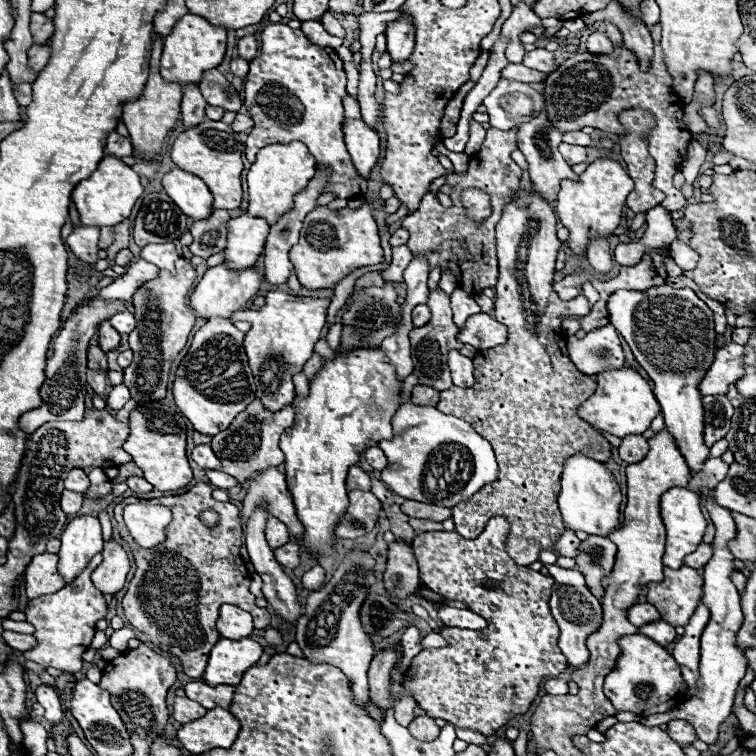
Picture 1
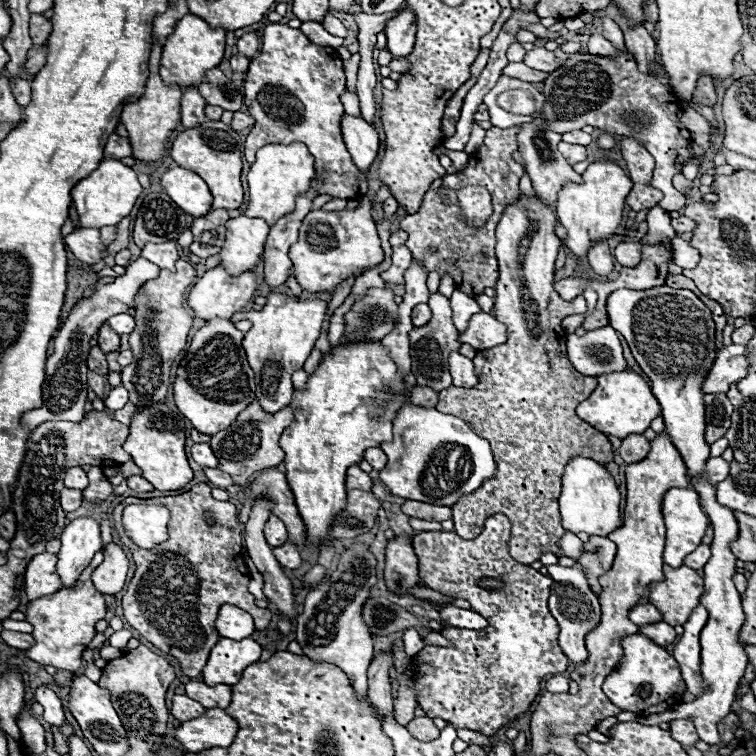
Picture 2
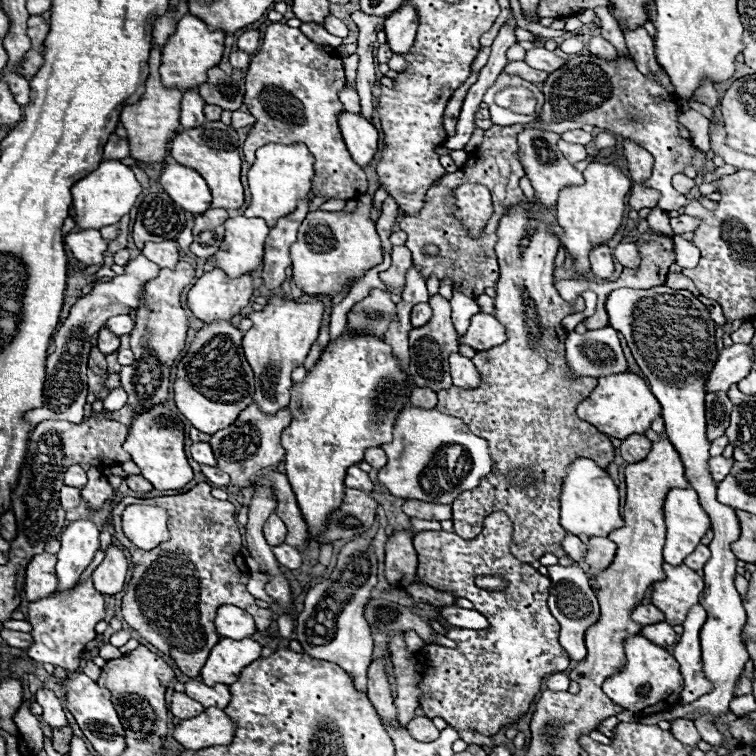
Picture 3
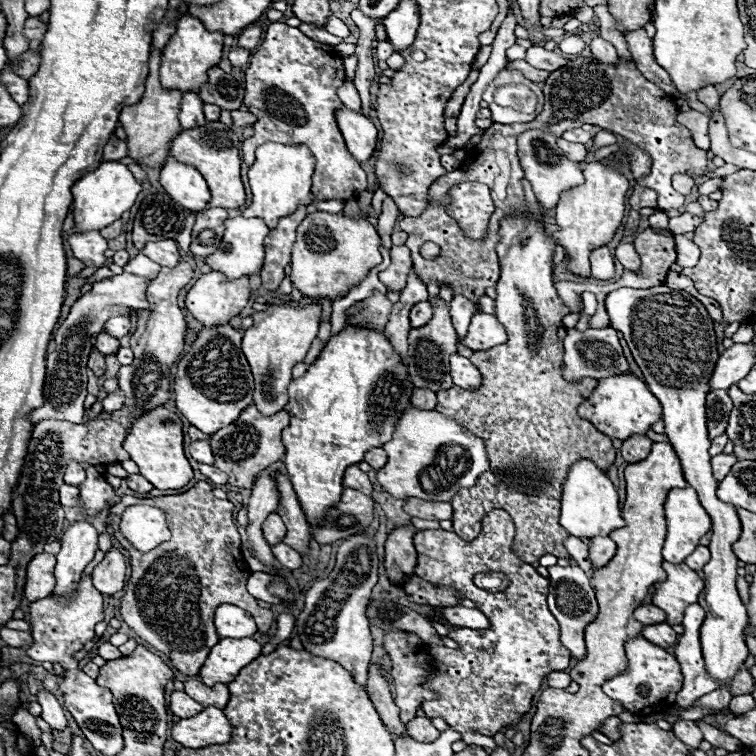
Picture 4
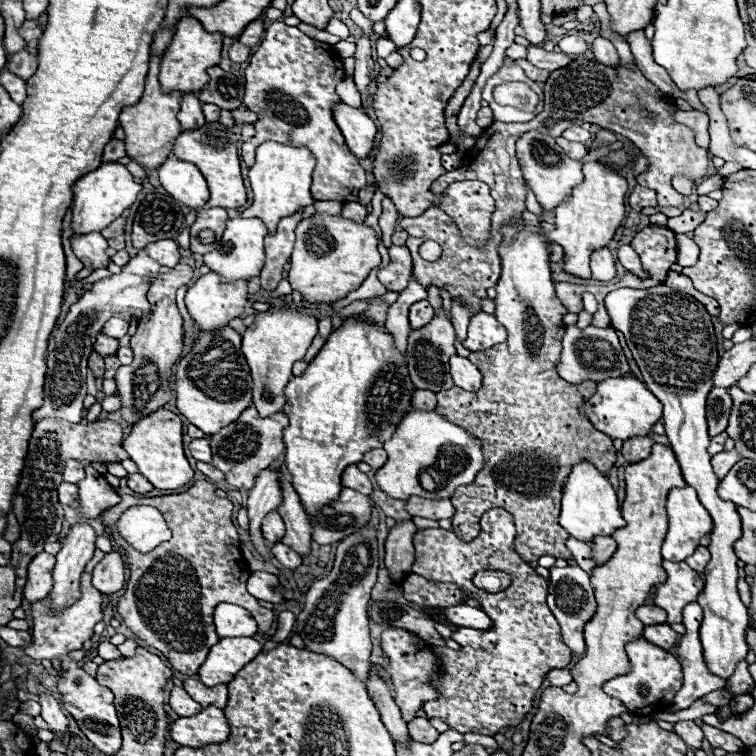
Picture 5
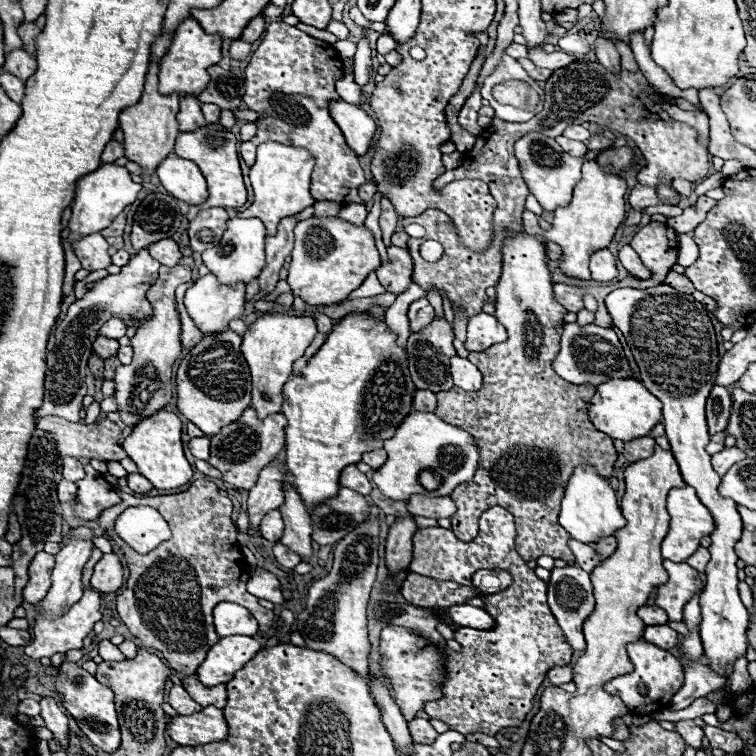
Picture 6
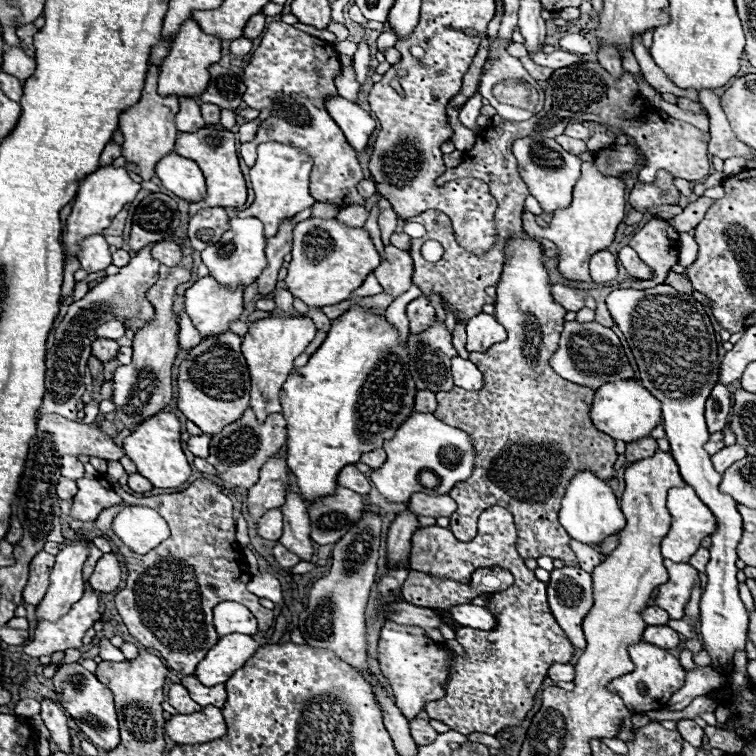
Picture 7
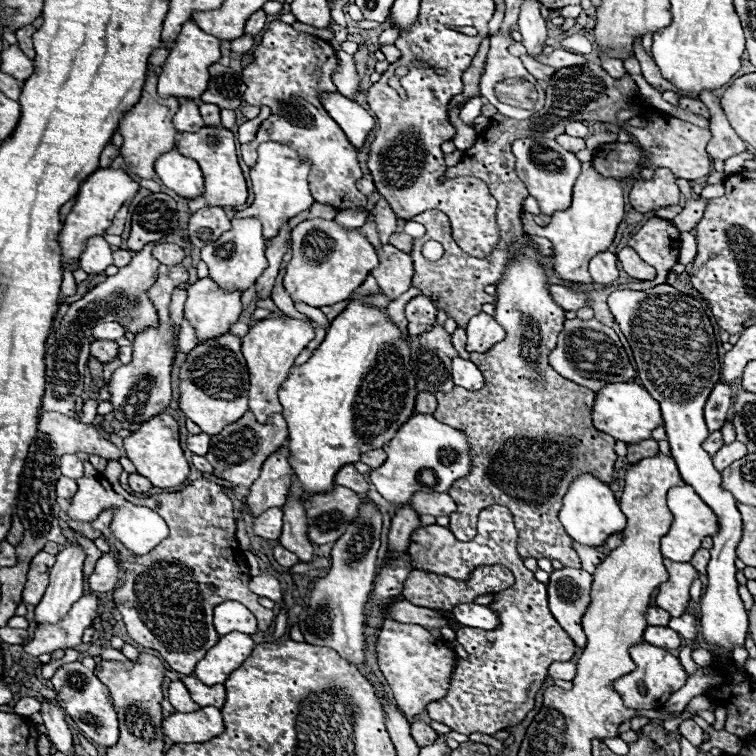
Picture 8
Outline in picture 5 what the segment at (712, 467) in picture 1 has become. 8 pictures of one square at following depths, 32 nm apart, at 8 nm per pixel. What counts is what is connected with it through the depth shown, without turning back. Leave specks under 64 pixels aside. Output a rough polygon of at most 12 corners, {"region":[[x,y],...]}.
{"region":[[724,450],[712,456],[718,478],[724,478],[728,468],[742,460],[736,450]]}

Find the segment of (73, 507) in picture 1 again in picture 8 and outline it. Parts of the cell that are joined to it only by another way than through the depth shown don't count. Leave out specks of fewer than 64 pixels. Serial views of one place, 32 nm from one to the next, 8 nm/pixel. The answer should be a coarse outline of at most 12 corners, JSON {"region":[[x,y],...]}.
{"region":[[62,476],[56,484],[60,498],[72,498],[76,480]]}

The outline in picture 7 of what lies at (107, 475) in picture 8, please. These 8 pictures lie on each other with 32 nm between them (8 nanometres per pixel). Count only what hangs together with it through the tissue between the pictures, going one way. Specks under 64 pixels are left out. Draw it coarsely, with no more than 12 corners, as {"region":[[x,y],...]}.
{"region":[[108,461],[105,475],[116,484],[125,470],[119,461]]}

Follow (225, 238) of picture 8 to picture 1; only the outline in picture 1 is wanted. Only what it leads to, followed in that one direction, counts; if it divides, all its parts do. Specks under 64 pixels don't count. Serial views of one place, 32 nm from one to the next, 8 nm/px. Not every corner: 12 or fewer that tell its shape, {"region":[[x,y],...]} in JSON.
{"region":[[264,218],[228,220],[224,262],[252,268],[268,236]]}

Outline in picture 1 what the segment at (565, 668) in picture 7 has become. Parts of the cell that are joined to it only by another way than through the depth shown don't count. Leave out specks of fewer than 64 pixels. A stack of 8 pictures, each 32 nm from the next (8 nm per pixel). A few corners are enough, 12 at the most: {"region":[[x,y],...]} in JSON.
{"region":[[550,678],[544,688],[548,694],[568,694],[568,682]]}

